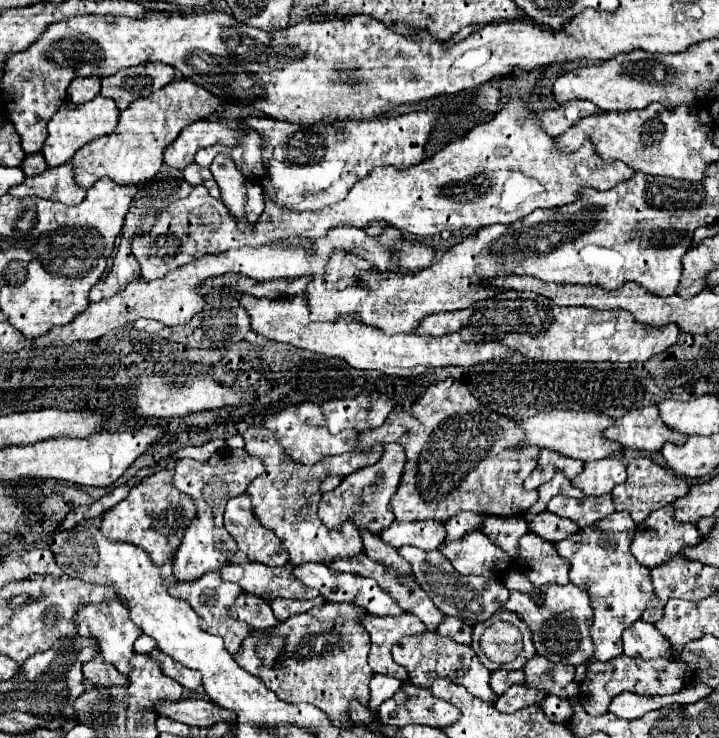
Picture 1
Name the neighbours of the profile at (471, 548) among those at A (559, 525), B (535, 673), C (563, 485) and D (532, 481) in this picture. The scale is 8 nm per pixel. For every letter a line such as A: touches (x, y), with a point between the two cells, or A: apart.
A: apart
B: apart
C: apart
D: apart

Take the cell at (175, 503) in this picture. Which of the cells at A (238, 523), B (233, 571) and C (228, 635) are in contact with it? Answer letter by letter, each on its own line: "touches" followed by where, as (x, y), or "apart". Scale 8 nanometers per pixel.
A: apart
B: apart
C: touches (166, 559)

